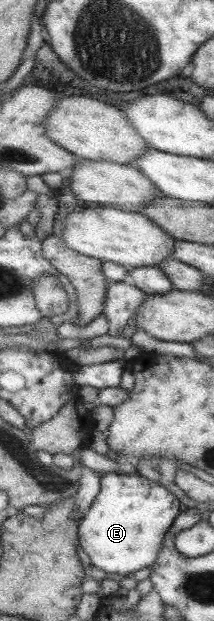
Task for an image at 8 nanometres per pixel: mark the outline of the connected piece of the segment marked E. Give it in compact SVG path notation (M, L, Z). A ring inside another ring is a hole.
M109 472L101 477L100 492L91 504L90 510L82 516L79 524L79 544L89 555L92 566L103 572L116 573L121 578L135 573L137 570L152 566L157 560L164 543L165 533L180 514L180 501L165 486L160 486L137 474Z

